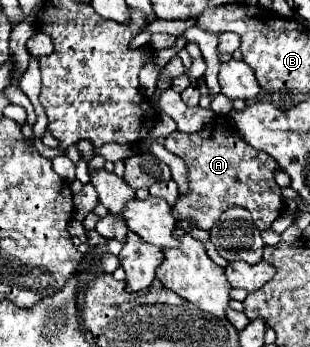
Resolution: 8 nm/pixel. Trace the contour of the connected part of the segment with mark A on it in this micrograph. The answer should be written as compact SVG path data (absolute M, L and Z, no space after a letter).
M215 117L197 133L173 131L165 141L165 149L179 155L187 165L189 191L177 197L177 201L171 205L177 221L191 219L193 227L209 231L213 221L217 221L227 207L239 205L251 213L257 229L269 229L271 223L287 209L281 187L273 177L275 171L281 171L277 161L263 151L255 151L243 139L243 135L231 127L231 123L225 125L225 119Z

